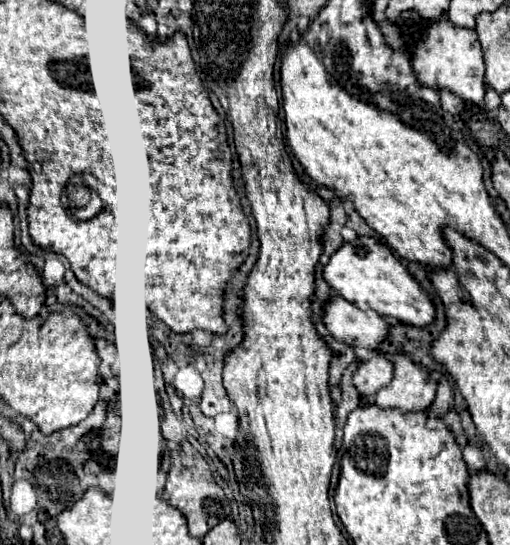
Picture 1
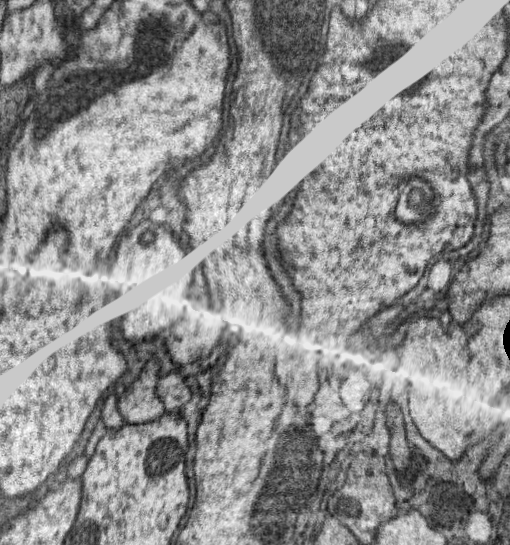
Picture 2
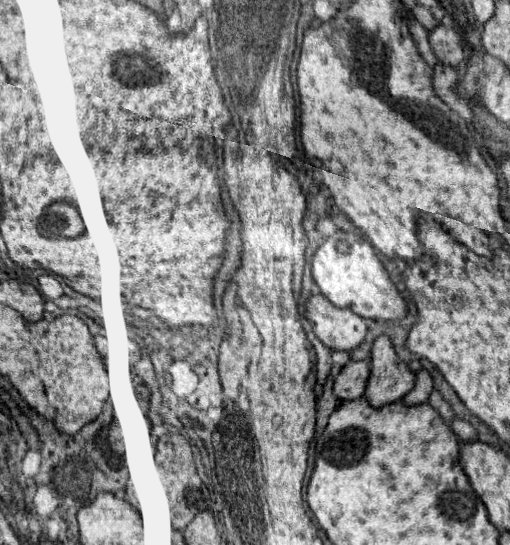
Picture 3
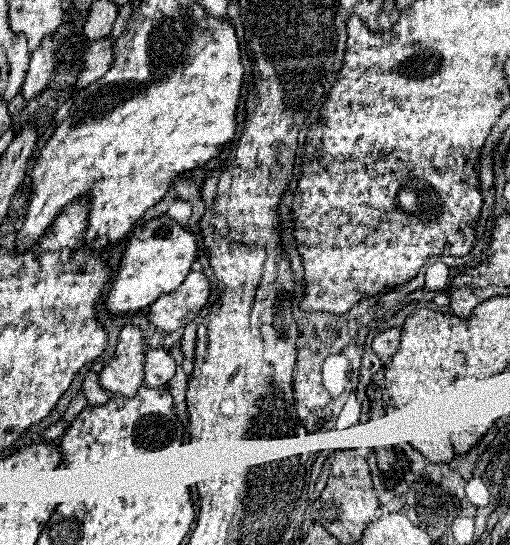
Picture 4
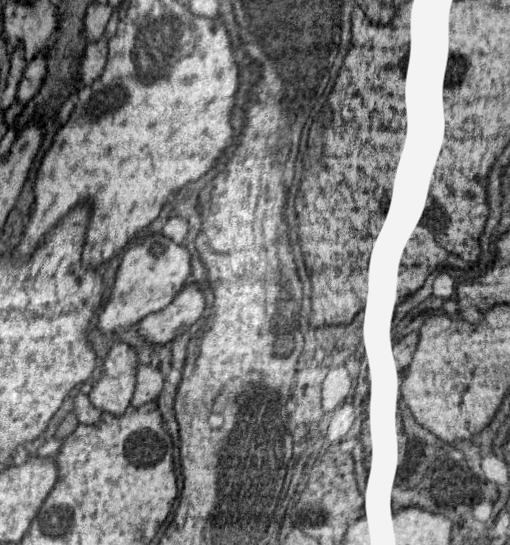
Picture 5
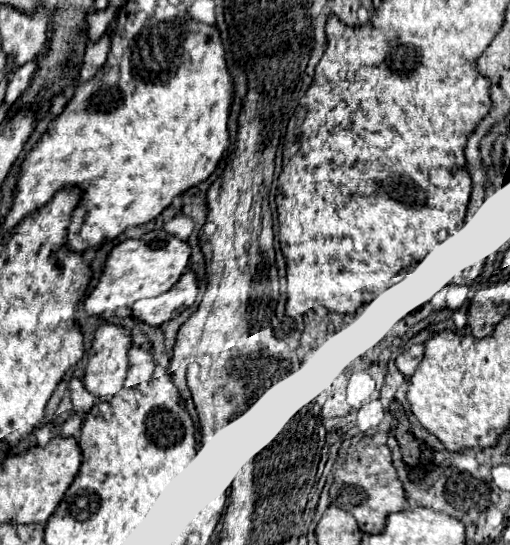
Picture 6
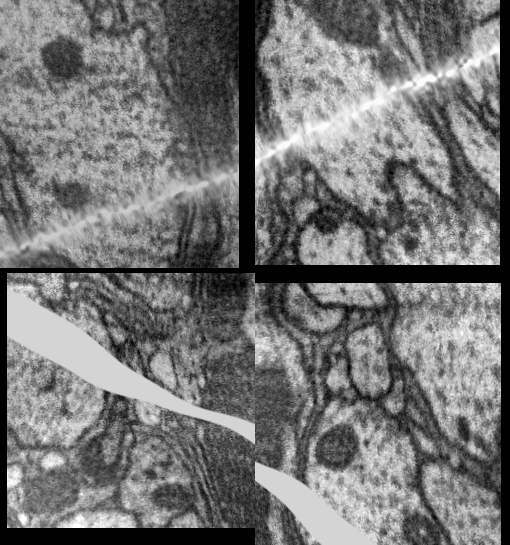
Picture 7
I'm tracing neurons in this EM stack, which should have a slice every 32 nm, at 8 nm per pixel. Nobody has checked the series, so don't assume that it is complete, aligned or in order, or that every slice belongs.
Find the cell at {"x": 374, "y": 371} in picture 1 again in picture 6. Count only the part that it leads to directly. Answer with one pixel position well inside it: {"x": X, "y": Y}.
{"x": 141, "y": 366}

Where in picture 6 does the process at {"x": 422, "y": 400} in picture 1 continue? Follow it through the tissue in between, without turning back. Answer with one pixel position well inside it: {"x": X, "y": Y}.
{"x": 108, "y": 366}

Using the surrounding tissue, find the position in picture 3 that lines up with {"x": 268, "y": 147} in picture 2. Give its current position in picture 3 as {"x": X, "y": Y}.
{"x": 235, "y": 155}

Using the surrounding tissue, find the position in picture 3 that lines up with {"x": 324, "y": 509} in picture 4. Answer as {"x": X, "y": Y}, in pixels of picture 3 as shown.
{"x": 196, "y": 495}

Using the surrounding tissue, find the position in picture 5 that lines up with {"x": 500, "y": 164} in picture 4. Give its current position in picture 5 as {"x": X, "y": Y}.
{"x": 506, "y": 181}

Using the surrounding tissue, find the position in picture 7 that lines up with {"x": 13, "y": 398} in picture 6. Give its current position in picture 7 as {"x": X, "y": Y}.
{"x": 460, "y": 399}

